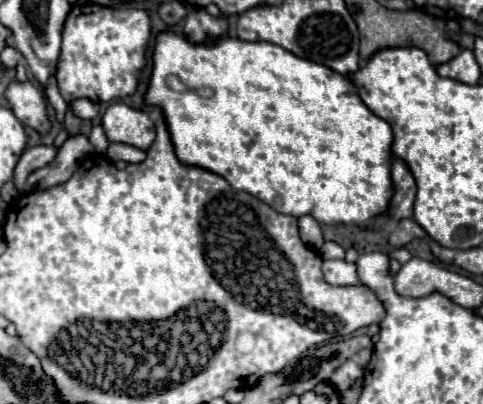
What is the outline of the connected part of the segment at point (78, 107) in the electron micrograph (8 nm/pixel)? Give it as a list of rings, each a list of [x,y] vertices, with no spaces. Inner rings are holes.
[[[75,100],[75,102],[71,102],[71,108],[73,108],[73,112],[75,112],[79,118],[89,118],[89,120],[93,120],[93,118],[97,118],[97,114],[99,114],[97,104],[91,102],[91,100]]]

